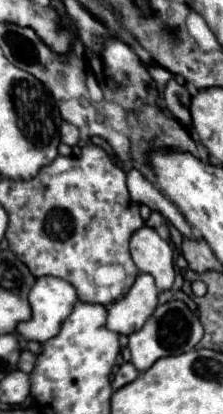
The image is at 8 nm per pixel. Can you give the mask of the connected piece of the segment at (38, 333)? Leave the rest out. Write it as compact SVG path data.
M39 278L29 294L33 318L21 322L17 332L25 340L43 344L59 334L61 322L67 320L77 302L77 292L69 282L63 282L61 278Z

